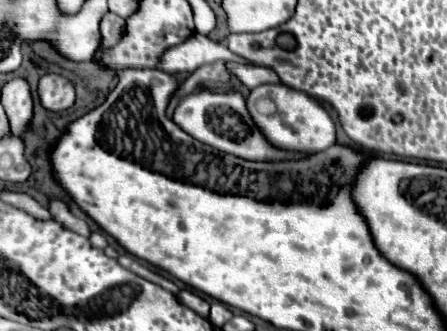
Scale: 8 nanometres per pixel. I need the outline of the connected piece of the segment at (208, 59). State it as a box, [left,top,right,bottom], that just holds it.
[160,35,250,73]

